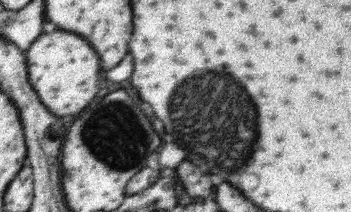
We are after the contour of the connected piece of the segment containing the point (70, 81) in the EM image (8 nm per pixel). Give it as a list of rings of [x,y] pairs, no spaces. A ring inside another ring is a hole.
[[[65,30],[43,32],[25,51],[27,76],[47,110],[62,119],[81,113],[99,93],[101,59],[89,40]]]

